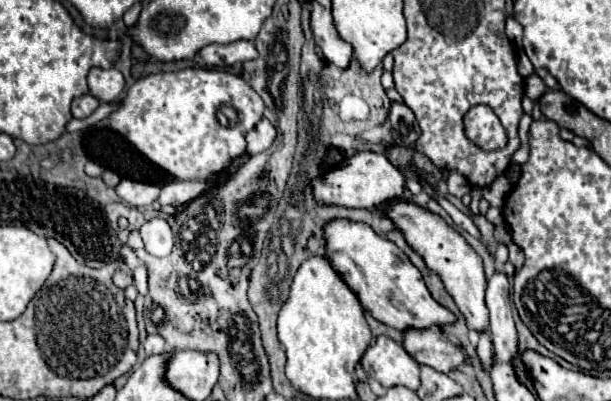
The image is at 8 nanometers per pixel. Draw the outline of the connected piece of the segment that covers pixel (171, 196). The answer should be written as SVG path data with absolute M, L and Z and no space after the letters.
M173 181L173 183L163 185L159 203L181 207L181 205L193 201L195 197L199 197L205 189L207 189L205 181Z

